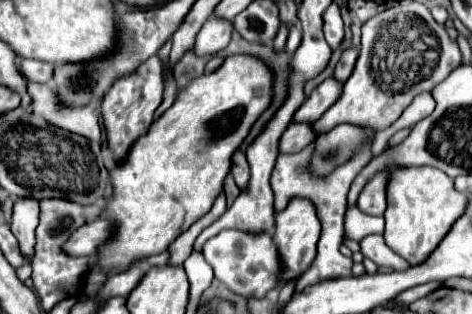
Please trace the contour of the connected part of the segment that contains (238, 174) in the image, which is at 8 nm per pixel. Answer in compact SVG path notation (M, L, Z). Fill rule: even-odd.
M236 151L234 155L234 161L232 161L232 175L236 179L236 185L240 189L246 189L248 187L248 181L250 181L250 165L244 157L242 151Z

